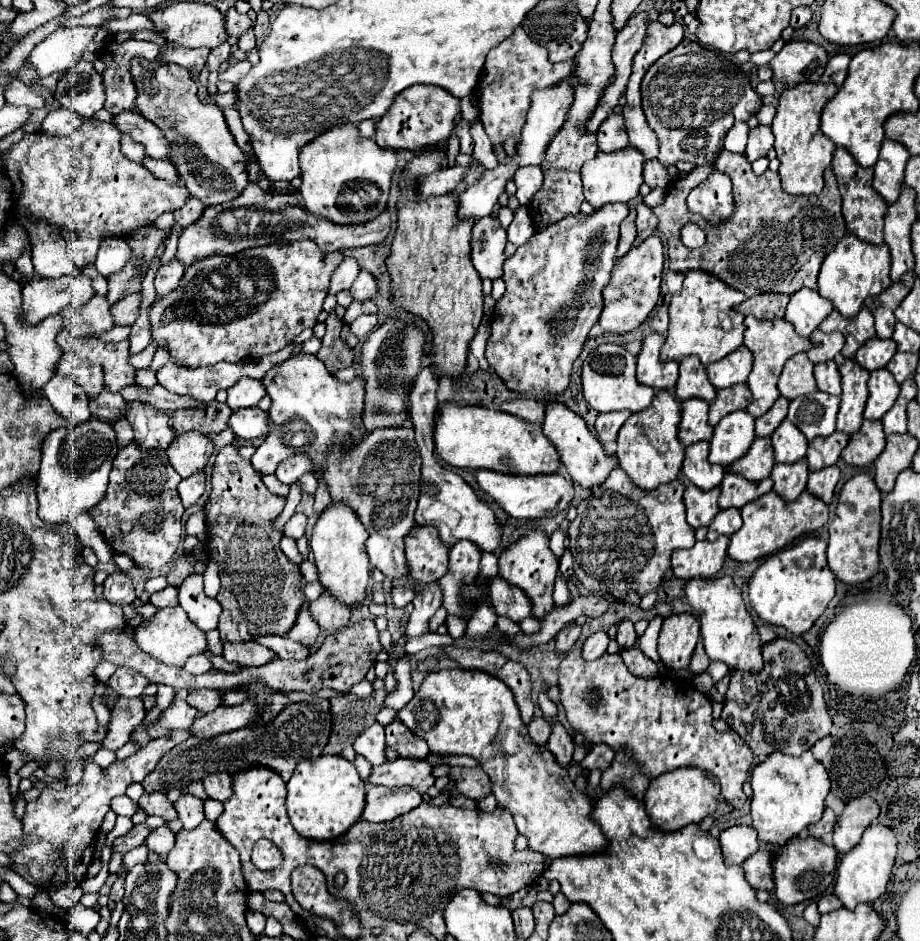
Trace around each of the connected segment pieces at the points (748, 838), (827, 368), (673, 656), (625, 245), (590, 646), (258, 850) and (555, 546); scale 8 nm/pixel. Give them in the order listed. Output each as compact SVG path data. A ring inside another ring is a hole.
M731 826L721 832L719 842L721 842L727 866L741 864L759 848L757 830L753 830L751 826Z
M833 360L815 366L815 380L817 380L819 390L827 394L835 394L835 396L841 394L841 374Z
M671 614L663 620L657 652L671 670L687 668L699 642L699 620L693 614Z
M637 196L637 198L633 198L633 200L627 202L627 206L629 206L629 216L621 222L621 238L619 238L617 258L623 256L623 254L633 246L633 242L635 242L635 238L637 238L637 232L635 232L635 216L637 216L635 206L641 204L641 202L643 202L641 196Z
M595 632L591 634L585 644L583 644L583 656L585 660L595 660L597 656L601 656L603 652L607 652L607 642L609 642L609 636L607 632Z
M260 839L253 847L251 861L260 870L271 870L281 866L283 854L271 840Z
M555 528L555 532L551 534L551 550L557 558L561 558L563 550L565 550L565 532L561 528Z

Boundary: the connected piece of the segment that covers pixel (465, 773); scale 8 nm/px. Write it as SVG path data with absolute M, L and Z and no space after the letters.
M453 766L449 778L453 780L453 788L449 790L451 796L463 794L463 796L467 796L471 800L481 800L491 792L489 776L485 776L481 766L475 766L475 768Z

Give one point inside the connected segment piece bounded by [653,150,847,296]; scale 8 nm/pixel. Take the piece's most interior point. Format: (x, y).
(775, 242)

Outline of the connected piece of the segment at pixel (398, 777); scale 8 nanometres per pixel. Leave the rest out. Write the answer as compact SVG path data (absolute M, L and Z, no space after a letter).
M397 758L393 762L373 766L373 774L371 774L369 782L381 784L387 788L409 786L409 788L415 788L417 792L425 794L429 790L429 786L433 786L435 778L431 774L431 766L425 760Z

